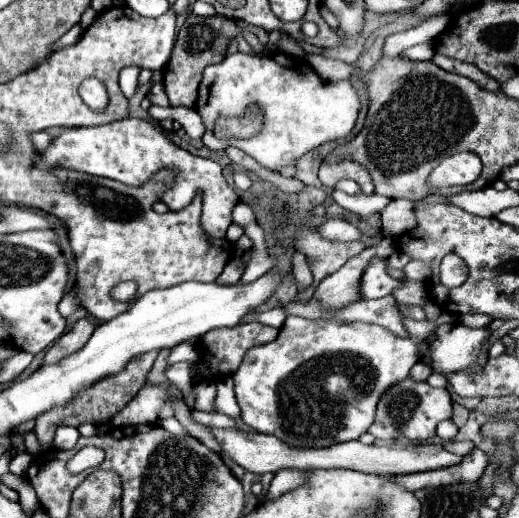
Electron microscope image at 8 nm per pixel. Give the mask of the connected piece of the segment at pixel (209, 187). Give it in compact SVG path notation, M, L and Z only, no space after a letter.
M124 118L124 120L104 124L104 126L68 128L64 134L60 134L54 140L54 144L46 152L42 152L38 156L38 164L42 168L52 168L52 166L72 168L72 170L80 170L86 174L118 180L126 186L142 186L156 172L160 172L162 168L168 168L176 174L175 183L171 189L160 196L160 202L164 202L170 210L178 210L190 202L190 198L196 194L196 190L202 190L204 204L202 204L200 224L202 224L202 230L212 238L226 236L226 230L232 224L230 212L238 202L238 196L226 184L218 162L214 162L210 158L198 158L198 156L178 148L148 120Z

